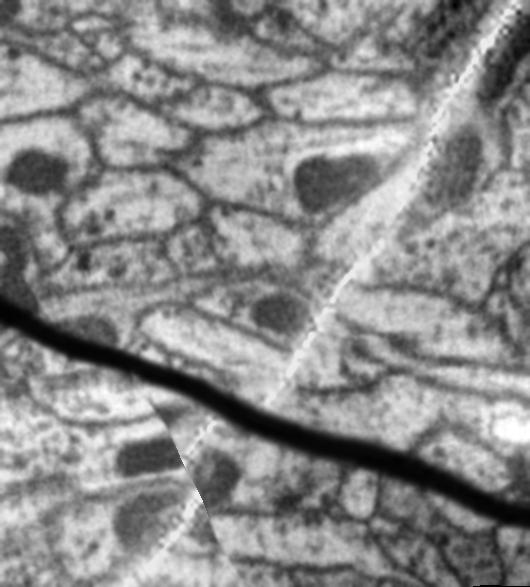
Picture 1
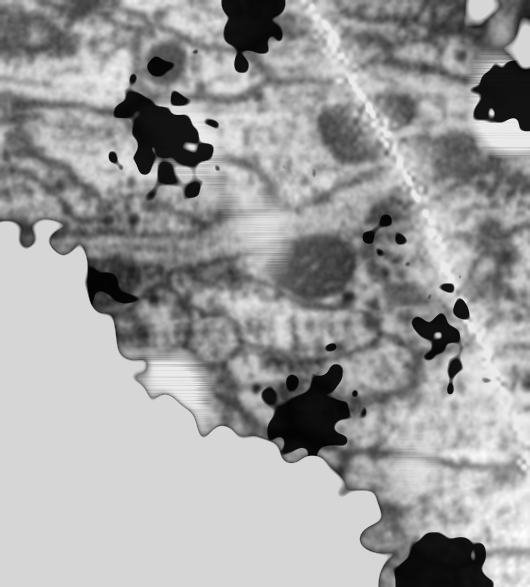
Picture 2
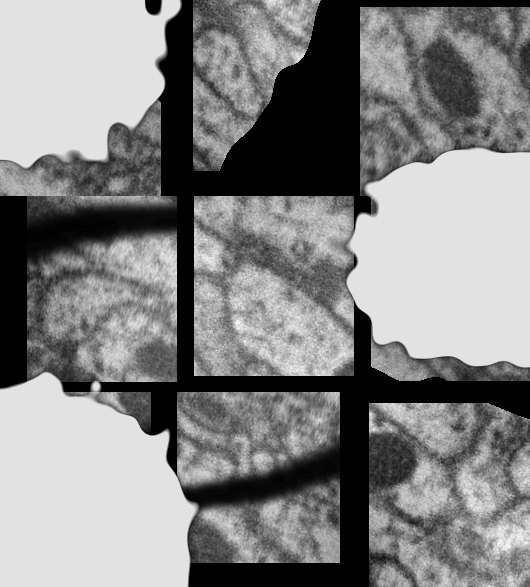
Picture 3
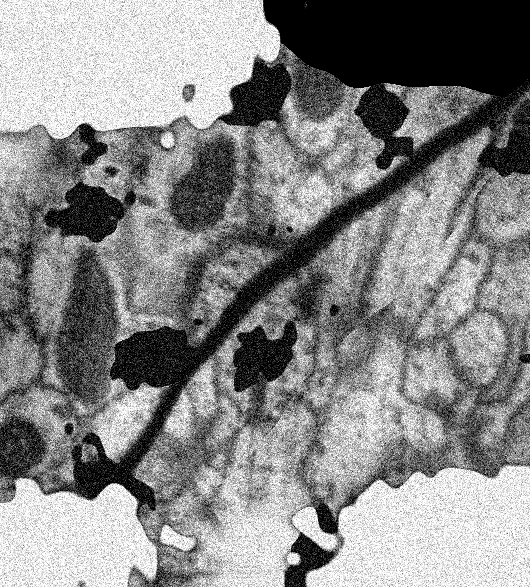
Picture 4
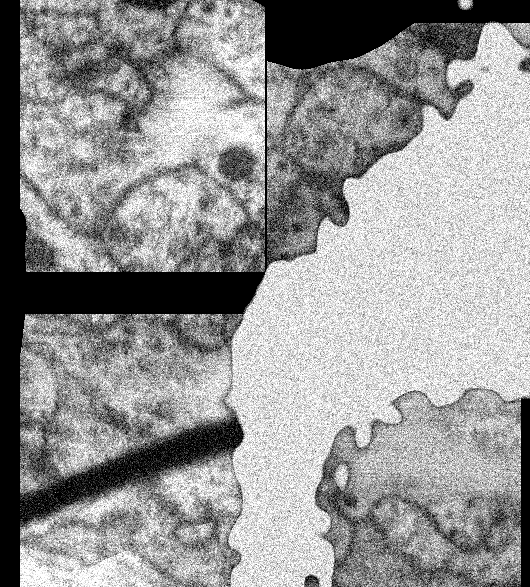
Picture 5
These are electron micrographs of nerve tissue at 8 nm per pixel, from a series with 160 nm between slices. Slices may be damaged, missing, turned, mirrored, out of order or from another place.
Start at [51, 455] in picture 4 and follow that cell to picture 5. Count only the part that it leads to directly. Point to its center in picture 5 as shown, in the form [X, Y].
[73, 154]

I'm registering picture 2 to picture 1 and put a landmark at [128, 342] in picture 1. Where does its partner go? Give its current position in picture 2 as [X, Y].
[157, 286]

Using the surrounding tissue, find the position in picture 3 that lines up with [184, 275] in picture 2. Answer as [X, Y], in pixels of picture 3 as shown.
[303, 449]

